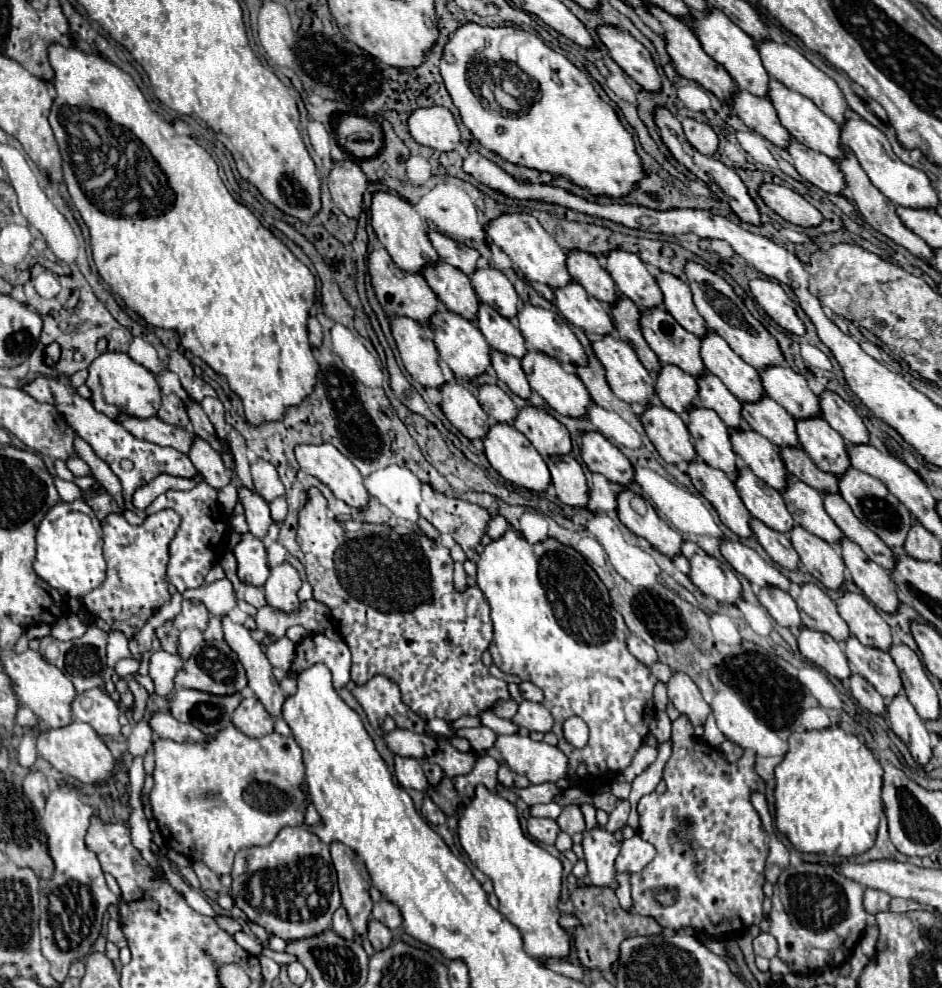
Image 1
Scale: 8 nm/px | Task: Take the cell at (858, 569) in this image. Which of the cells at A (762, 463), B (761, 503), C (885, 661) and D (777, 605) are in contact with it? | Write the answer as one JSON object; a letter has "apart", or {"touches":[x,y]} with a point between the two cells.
{"A":"apart","B":"apart","C":"apart","D":"apart"}

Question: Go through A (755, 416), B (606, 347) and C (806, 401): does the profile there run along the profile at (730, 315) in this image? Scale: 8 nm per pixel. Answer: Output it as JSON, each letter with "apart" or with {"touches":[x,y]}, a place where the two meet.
{"A":"apart","B":"apart","C":{"touches":[771,365]}}

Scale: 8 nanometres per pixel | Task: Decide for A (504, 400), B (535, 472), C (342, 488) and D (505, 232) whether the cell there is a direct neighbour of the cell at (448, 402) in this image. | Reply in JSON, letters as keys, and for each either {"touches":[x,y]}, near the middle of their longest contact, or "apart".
{"A":{"touches":[481,406]},"B":{"touches":[487,430]},"C":"apart","D":"apart"}

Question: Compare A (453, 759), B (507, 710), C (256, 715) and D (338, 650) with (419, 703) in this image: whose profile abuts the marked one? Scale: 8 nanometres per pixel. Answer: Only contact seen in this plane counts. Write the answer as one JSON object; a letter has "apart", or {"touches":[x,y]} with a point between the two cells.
{"A":"apart","B":{"touches":[498,701]},"C":"apart","D":{"touches":[351,657]}}

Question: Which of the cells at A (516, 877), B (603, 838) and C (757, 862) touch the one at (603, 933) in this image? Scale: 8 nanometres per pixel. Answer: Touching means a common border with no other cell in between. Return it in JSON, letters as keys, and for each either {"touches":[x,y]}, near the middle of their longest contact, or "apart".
{"A":{"touches":[571,942]},"B":{"touches":[602,885]},"C":{"touches":[647,916]}}

